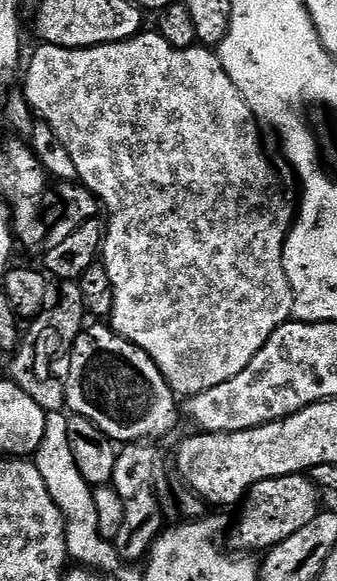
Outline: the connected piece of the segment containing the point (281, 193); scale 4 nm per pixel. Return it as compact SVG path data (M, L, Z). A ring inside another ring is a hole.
M156 31L147 32L134 36L132 40L124 40L118 44L100 44L94 48L60 48L59 46L42 43L39 47L41 49L29 60L29 73L25 76L23 95L34 113L44 123L49 124L60 140L67 146L67 150L71 154L71 162L75 162L76 179L97 196L105 212L109 211L107 227L104 229L103 263L107 274L111 274L111 286L113 287L113 314L111 317L113 331L130 340L135 346L142 348L151 357L155 362L155 366L159 366L163 378L173 387L178 397L192 398L198 396L201 392L206 392L223 382L227 382L231 378L235 378L235 374L242 372L255 358L255 354L259 354L259 350L271 338L271 334L275 334L275 330L279 326L290 323L293 314L293 287L283 266L283 250L285 249L285 239L289 236L289 229L292 228L295 219L295 200L294 197L293 200L289 197L289 188L285 185L284 178L277 173L276 166L269 161L269 156L265 153L265 144L261 141L262 125L251 110L249 103L243 98L241 91L235 86L233 79L227 74L225 67L221 64L220 55L205 46L175 49L170 42L165 41Z

